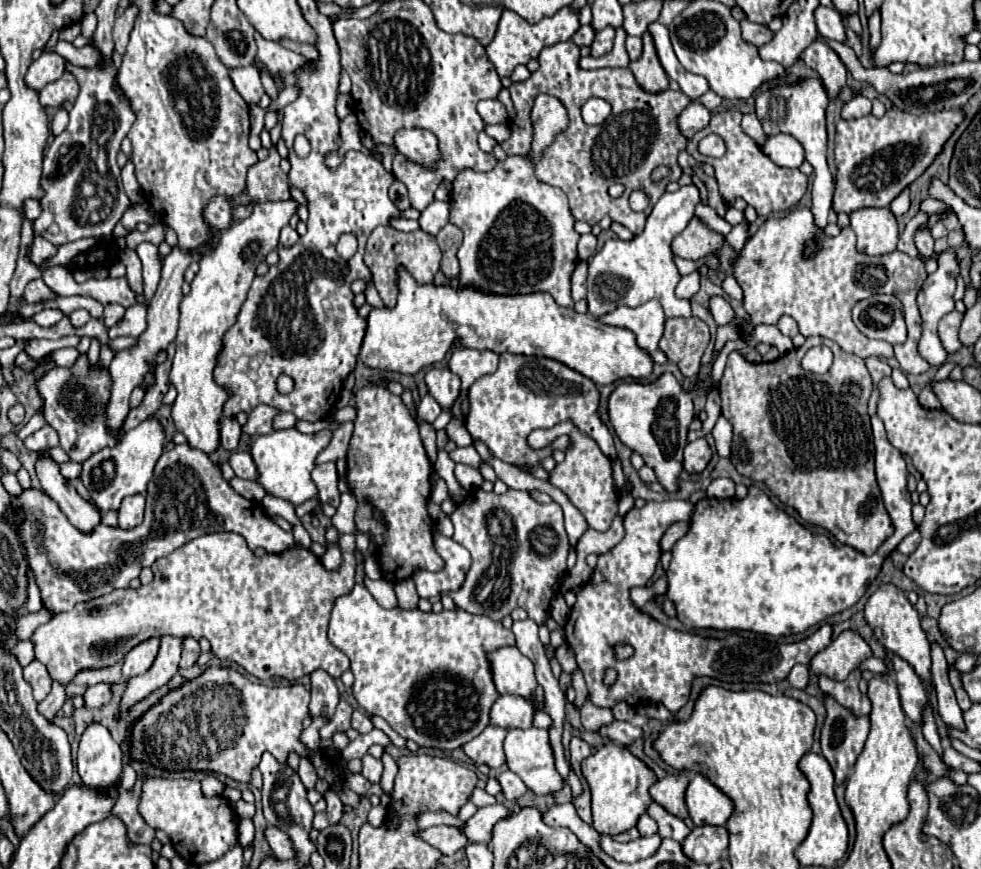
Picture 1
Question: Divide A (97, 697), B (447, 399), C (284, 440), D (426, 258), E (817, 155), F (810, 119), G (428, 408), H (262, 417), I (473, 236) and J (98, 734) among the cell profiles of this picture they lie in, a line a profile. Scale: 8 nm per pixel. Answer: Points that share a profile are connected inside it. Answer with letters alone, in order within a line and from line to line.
A
B
C
D
E F
G
H
I
J

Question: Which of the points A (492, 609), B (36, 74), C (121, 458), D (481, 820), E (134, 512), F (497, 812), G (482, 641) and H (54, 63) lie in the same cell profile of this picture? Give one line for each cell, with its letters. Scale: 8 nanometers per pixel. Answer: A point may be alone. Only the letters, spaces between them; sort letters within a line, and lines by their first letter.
A
B H
C
D F
E
G

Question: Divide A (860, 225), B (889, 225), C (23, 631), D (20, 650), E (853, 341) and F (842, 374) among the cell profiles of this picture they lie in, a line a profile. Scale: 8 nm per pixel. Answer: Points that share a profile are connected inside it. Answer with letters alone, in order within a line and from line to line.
A B
C
D
E
F

